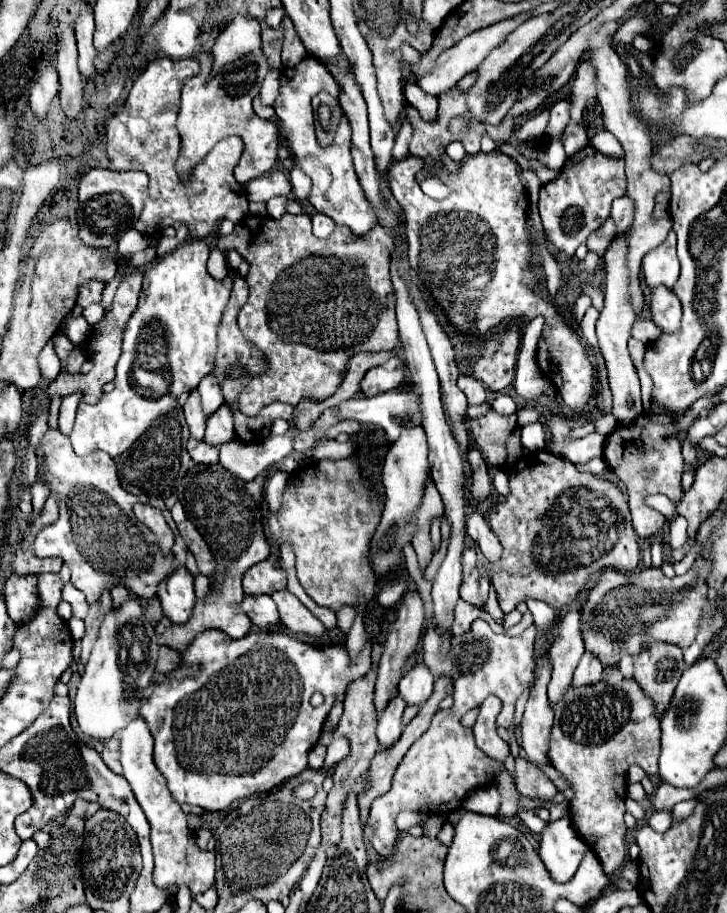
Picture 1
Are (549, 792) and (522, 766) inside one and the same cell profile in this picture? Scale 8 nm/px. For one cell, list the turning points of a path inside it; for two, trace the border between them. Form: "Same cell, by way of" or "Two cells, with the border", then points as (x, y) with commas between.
Same cell, by way of (531, 781)

